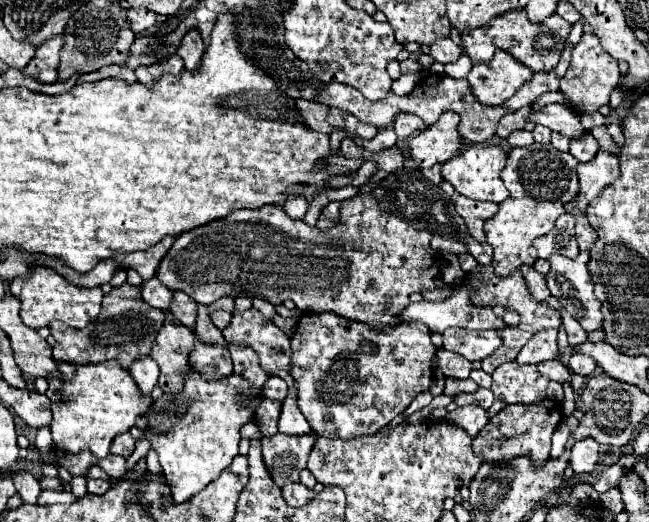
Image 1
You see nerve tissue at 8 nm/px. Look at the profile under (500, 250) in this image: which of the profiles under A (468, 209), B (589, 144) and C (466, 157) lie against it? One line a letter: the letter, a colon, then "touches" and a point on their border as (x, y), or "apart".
A: touches (488, 219)
B: touches (574, 156)
C: touches (502, 180)

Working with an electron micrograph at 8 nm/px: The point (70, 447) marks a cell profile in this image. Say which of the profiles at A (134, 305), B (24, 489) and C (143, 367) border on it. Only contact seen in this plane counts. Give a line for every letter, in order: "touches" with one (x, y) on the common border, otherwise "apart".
A: touches (96, 362)
B: apart
C: touches (136, 384)

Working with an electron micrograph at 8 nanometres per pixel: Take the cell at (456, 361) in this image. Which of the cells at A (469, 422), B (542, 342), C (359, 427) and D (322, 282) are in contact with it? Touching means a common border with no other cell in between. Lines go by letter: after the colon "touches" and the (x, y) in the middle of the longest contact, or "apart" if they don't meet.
A: apart
B: apart
C: touches (433, 361)
D: apart

